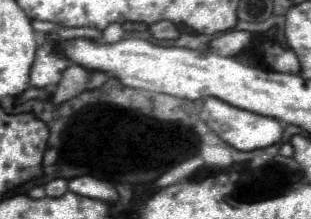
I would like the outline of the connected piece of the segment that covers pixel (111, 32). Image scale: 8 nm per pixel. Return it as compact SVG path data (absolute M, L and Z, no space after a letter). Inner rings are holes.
M120 23L108 25L108 27L104 29L104 35L102 35L102 39L104 39L106 43L116 43L116 41L120 41L122 37L124 37L124 31L122 31L122 25L120 25Z

